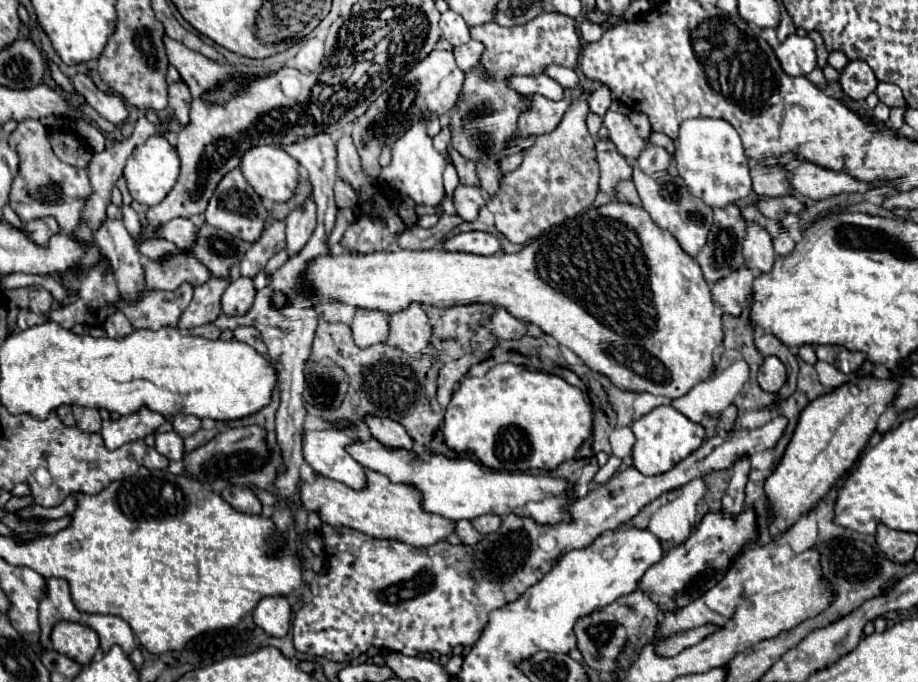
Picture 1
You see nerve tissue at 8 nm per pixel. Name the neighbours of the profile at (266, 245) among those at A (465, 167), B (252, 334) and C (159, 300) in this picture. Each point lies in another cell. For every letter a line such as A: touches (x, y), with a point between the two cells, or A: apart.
A: apart
B: apart
C: apart

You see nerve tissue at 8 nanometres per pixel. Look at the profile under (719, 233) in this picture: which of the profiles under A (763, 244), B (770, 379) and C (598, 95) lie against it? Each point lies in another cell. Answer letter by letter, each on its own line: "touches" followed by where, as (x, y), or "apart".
A: touches (742, 245)
B: apart
C: apart

